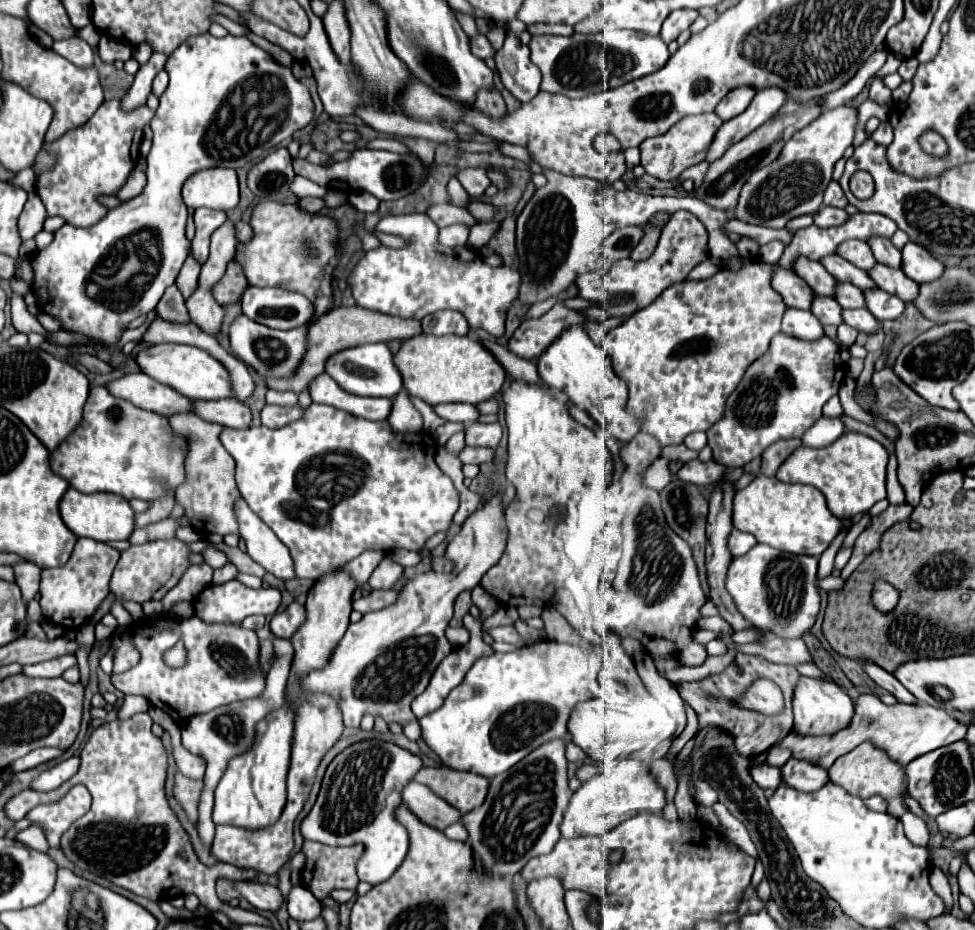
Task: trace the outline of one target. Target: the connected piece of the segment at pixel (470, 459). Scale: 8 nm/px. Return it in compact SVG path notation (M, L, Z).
M466 446L462 452L458 452L458 458L462 464L482 464L482 462L490 462L494 458L494 450Z

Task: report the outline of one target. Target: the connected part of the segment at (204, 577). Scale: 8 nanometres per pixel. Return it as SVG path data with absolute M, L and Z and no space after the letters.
M208 564L190 566L190 568L186 570L186 574L180 578L180 582L162 598L164 612L168 612L174 602L180 602L180 600L192 602L192 600L196 600L196 596L198 596L206 586L210 586L210 582L212 582L212 568L210 568Z

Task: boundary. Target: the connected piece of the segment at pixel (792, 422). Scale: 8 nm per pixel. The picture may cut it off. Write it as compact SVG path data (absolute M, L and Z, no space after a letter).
M778 332L770 348L748 366L738 388L726 400L726 412L708 430L708 444L714 452L712 460L738 468L758 458L774 440L802 438L802 432L822 416L822 406L838 394L844 376L846 366L834 340L828 336L800 340Z

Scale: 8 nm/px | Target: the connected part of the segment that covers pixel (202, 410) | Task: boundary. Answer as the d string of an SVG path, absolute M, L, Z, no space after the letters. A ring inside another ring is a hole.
M234 398L220 400L192 400L194 414L206 422L214 422L228 428L248 428L252 416L244 402Z

